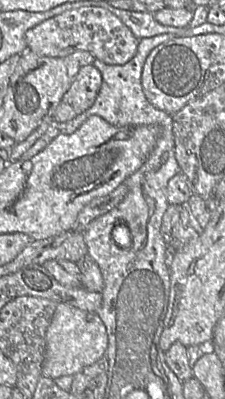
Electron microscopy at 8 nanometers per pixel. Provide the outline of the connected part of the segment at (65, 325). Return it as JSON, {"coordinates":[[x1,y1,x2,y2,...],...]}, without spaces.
{"coordinates":[[58,304,46,333,42,376,52,379,73,376,85,367,105,358,108,337,97,313,89,313,69,304]]}

